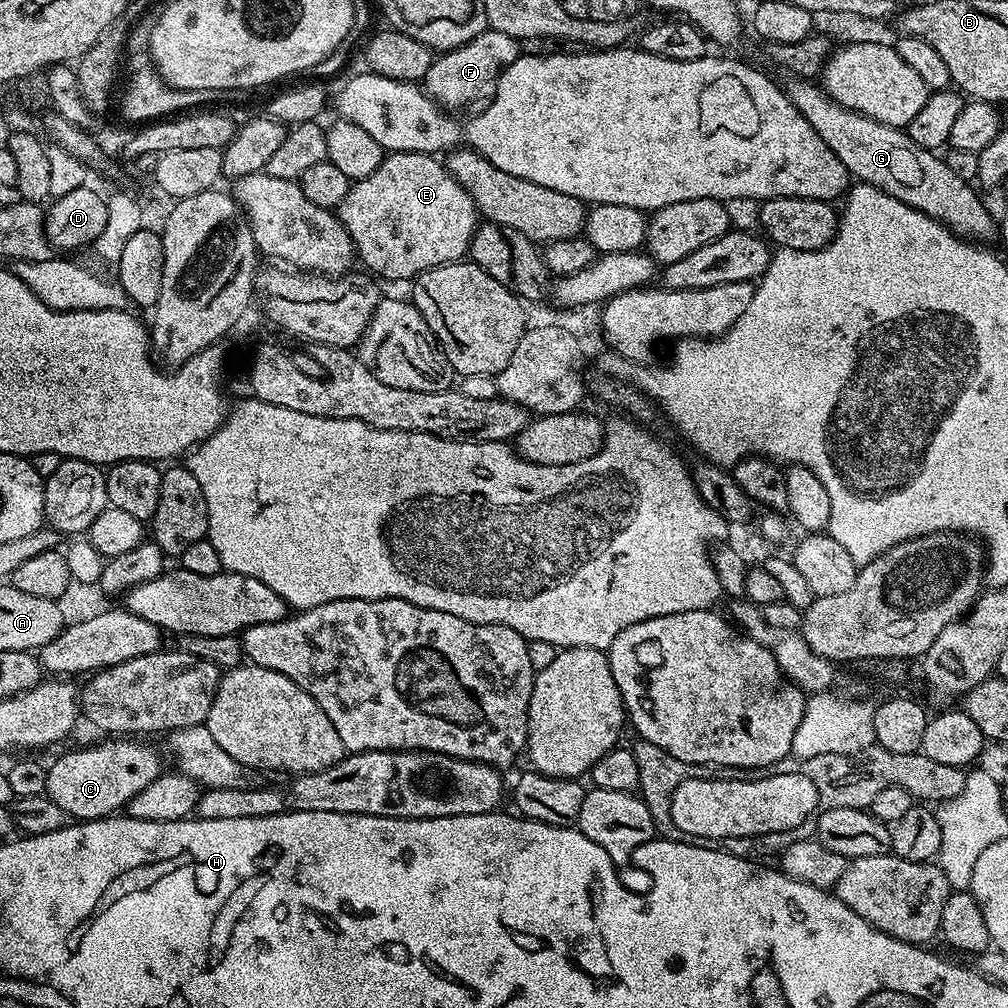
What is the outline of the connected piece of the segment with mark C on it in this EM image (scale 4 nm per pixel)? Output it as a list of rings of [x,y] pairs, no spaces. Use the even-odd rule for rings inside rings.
[[[104,738],[101,744],[92,744],[89,748],[76,748],[65,756],[57,758],[53,764],[47,765],[45,793],[66,814],[76,822],[85,820],[100,820],[127,809],[130,798],[162,771],[160,756],[148,744],[143,744],[140,738]]]

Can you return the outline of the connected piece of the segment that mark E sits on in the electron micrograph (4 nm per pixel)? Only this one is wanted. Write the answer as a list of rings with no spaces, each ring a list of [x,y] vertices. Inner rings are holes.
[[[388,152],[384,161],[366,178],[355,181],[342,198],[338,215],[342,226],[356,246],[359,263],[365,264],[373,277],[411,281],[426,270],[443,264],[454,264],[468,256],[472,235],[476,233],[476,203],[458,186],[443,163],[427,152]]]

